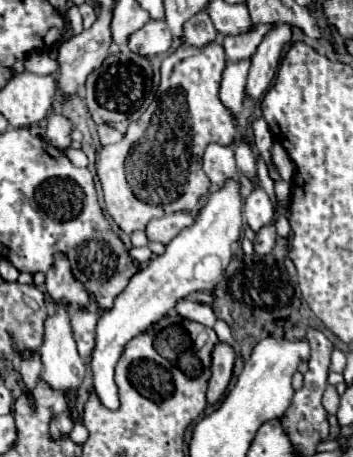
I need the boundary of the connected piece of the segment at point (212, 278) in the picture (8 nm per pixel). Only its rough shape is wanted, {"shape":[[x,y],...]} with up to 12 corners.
{"shape":[[239,182],[209,194],[99,318],[93,390],[119,408],[127,342],[213,290],[243,224]]}

